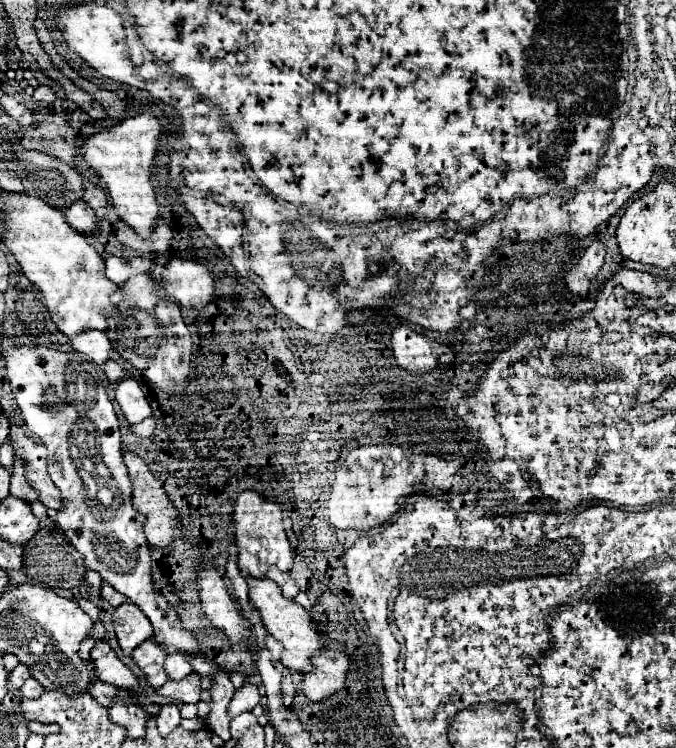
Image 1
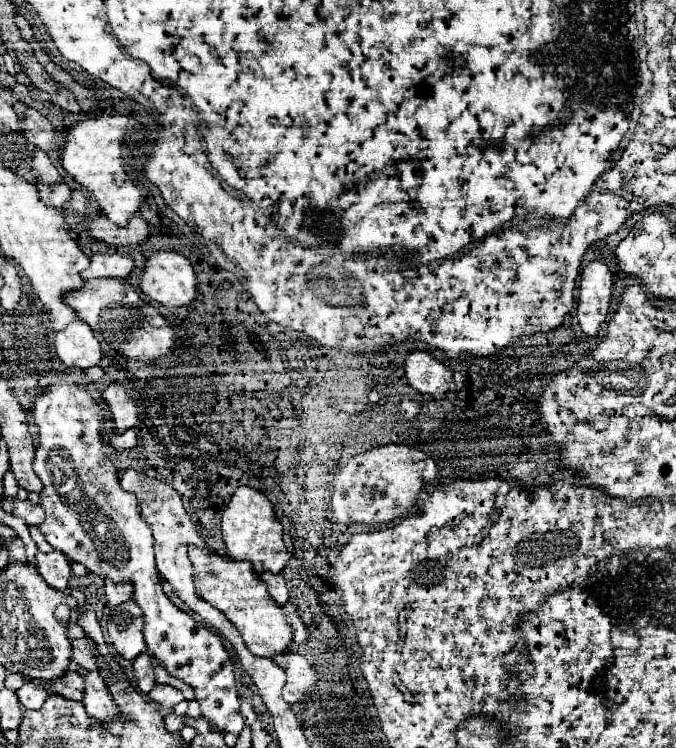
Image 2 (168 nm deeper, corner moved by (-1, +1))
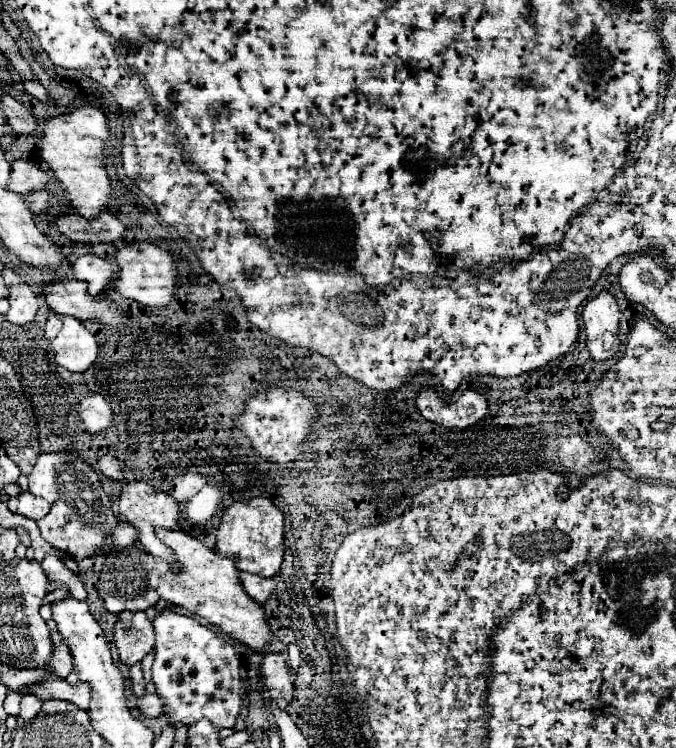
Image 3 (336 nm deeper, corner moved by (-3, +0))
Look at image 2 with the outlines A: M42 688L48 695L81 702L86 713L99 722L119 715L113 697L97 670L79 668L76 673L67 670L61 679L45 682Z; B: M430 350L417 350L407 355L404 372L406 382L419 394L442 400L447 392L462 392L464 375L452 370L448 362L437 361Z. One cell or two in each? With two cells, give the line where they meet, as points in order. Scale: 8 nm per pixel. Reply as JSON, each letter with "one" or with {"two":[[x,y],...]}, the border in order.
{"A":{"two":[[76,673],[83,681],[81,701]]},"B":"one"}

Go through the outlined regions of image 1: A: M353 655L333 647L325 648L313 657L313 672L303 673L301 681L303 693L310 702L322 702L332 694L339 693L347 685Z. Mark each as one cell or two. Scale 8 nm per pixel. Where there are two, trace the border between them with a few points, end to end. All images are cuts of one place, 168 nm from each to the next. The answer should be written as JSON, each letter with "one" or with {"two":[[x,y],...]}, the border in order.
{"A":"one"}

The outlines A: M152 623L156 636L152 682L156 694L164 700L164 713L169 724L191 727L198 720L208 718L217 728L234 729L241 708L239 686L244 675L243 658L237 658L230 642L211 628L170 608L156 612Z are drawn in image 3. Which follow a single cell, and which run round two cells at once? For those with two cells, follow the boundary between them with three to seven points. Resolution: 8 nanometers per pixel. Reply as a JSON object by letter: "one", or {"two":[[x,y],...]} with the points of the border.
{"A":"one"}

